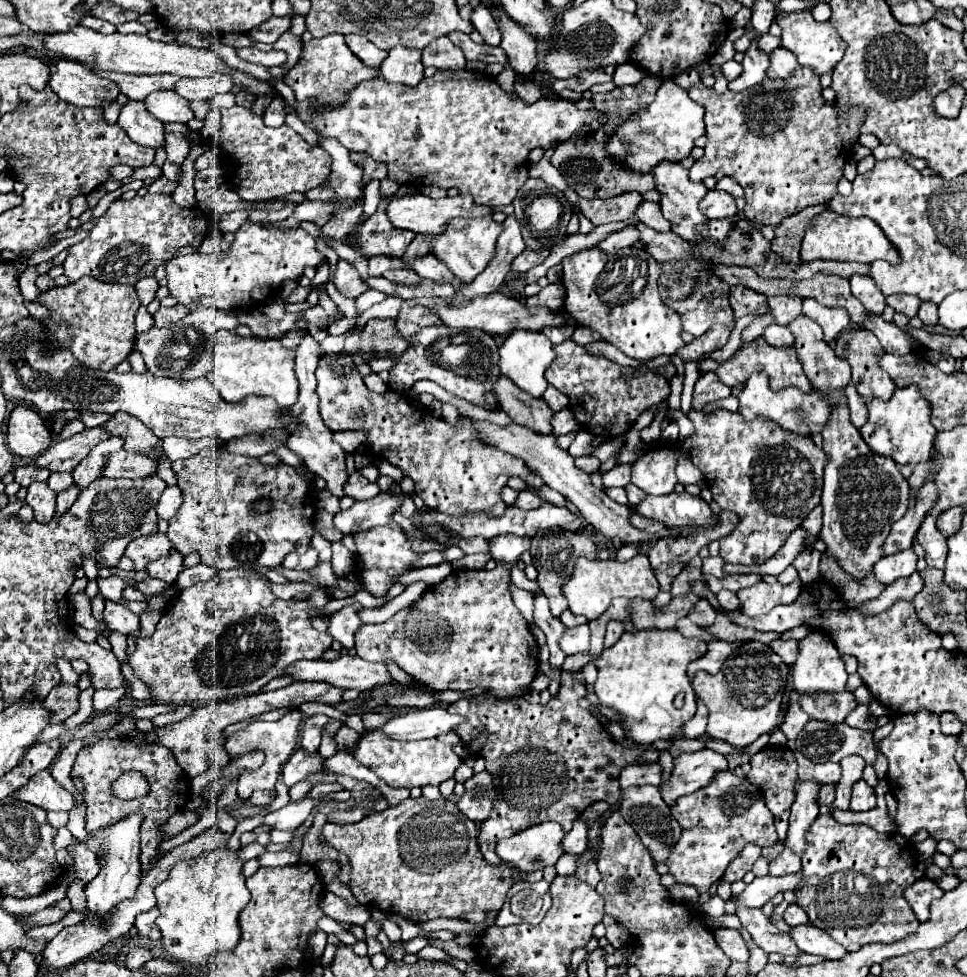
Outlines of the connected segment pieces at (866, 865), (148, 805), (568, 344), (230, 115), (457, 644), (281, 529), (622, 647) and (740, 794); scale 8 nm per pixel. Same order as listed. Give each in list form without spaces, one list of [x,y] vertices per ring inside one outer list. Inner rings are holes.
[[[819,815],[809,827],[805,857],[801,857],[805,881],[801,883],[799,907],[809,915],[815,927],[827,931],[847,951],[857,951],[865,943],[895,943],[913,935],[919,927],[919,921],[903,897],[903,891],[917,881],[913,877],[917,861],[909,849],[909,841],[899,833],[877,833],[867,825],[839,825],[831,815]],[[861,905],[863,913],[851,911]]]
[[[115,737],[115,739],[99,739],[93,745],[87,745],[79,751],[75,765],[71,769],[71,777],[79,777],[83,781],[83,797],[87,805],[85,815],[85,829],[87,833],[95,833],[99,829],[105,829],[117,821],[123,821],[131,813],[141,813],[141,871],[147,871],[153,867],[155,859],[159,857],[159,845],[171,835],[163,833],[161,827],[169,821],[171,815],[175,815],[191,797],[191,787],[187,781],[185,771],[177,765],[175,755],[169,747],[147,743],[147,741],[131,741],[129,737]],[[125,771],[137,771],[149,781],[149,793],[143,797],[135,797],[131,801],[121,801],[113,793],[113,783],[121,777]]]
[[[571,339],[553,345],[553,351],[557,357],[545,371],[545,379],[549,381],[549,385],[557,387],[569,397],[575,419],[581,423],[581,427],[595,435],[607,433],[609,437],[617,437],[625,433],[645,409],[669,397],[669,381],[653,371],[633,373],[631,369],[621,367],[609,359],[589,355],[581,345],[573,343]]]
[[[245,107],[221,109],[223,125],[217,137],[219,165],[223,167],[229,185],[245,201],[281,201],[295,191],[309,191],[321,185],[329,175],[329,153],[319,145],[309,145],[291,127],[267,127],[263,117]]]
[[[503,534],[489,540],[490,555],[496,561],[493,571],[453,571],[437,587],[429,587],[411,607],[395,613],[389,621],[379,625],[361,625],[355,635],[357,655],[365,661],[395,663],[405,673],[415,677],[433,691],[471,691],[481,687],[487,695],[497,699],[513,699],[525,695],[537,675],[537,641],[513,603],[511,597],[511,569],[519,555],[530,549],[531,539]]]
[[[209,447],[197,455],[175,461],[173,471],[179,475],[179,489],[183,491],[183,505],[177,515],[169,519],[167,537],[173,547],[185,557],[199,553],[205,565],[217,569],[257,569],[257,567],[279,567],[287,553],[305,553],[315,533],[315,505],[311,499],[311,483],[307,475],[285,463],[263,465],[257,459],[225,453],[221,447]]]
[[[643,629],[643,631],[637,631],[637,633],[623,633],[621,639],[609,647],[609,649],[603,649],[599,657],[593,659],[597,671],[599,671],[599,683],[593,683],[593,691],[595,695],[599,697],[599,703],[603,707],[609,707],[613,709],[623,725],[625,725],[625,735],[631,737],[633,741],[641,743],[641,745],[651,745],[659,739],[675,739],[675,735],[681,731],[681,727],[693,719],[695,715],[695,691],[693,687],[689,687],[689,681],[687,681],[687,665],[689,661],[705,655],[707,651],[707,645],[699,639],[685,639],[677,629]],[[677,693],[685,693],[685,703],[683,703],[683,709],[675,709],[673,705],[673,699]]]
[[[731,771],[715,777],[713,785],[679,797],[671,815],[683,827],[683,835],[681,841],[677,841],[677,849],[673,849],[673,857],[667,861],[669,873],[677,879],[677,883],[693,885],[699,893],[709,891],[709,887],[723,877],[727,865],[747,843],[757,843],[761,847],[777,843],[773,813],[769,813],[761,791]]]

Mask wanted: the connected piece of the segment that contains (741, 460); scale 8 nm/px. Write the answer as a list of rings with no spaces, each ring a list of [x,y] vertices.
[[[691,409],[687,417],[695,433],[679,439],[675,449],[649,449],[633,463],[631,481],[649,495],[673,493],[677,485],[677,463],[689,457],[705,475],[713,501],[739,517],[737,527],[719,539],[719,555],[729,563],[763,565],[819,503],[827,455],[815,447],[811,437],[777,429],[773,421],[763,417],[745,421],[741,413],[727,409],[713,409],[711,413]]]

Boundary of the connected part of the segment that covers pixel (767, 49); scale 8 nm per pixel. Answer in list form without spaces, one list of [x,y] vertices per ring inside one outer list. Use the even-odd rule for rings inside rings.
[[[761,35],[757,39],[757,45],[759,45],[759,51],[763,51],[763,53],[769,55],[773,49],[777,49],[781,45],[781,39],[773,37],[773,35]]]

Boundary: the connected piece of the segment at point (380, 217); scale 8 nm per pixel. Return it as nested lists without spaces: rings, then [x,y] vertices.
[[[377,209],[365,223],[361,223],[357,237],[353,241],[353,247],[365,259],[375,257],[375,255],[401,257],[413,239],[415,239],[415,233],[393,229],[385,213]]]

